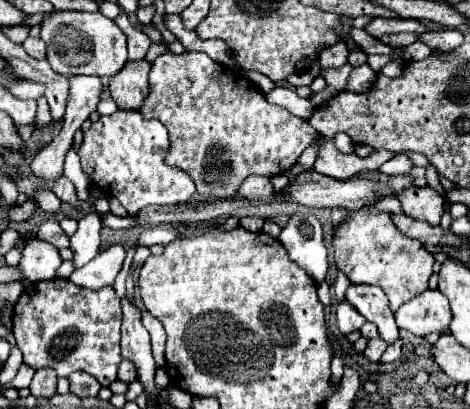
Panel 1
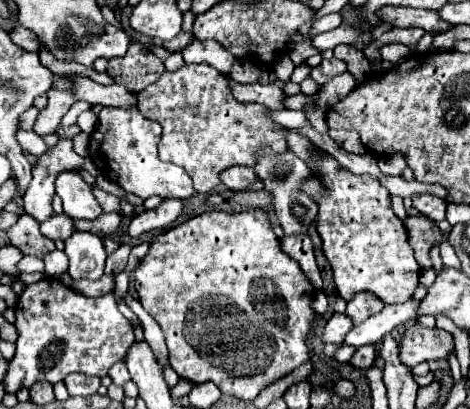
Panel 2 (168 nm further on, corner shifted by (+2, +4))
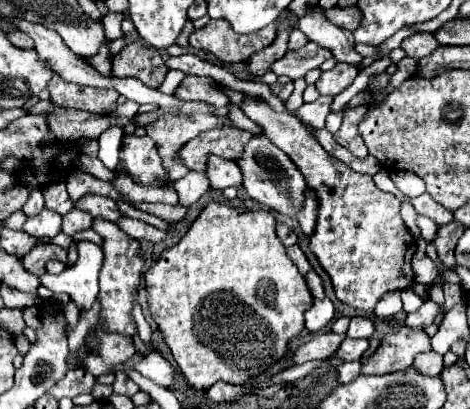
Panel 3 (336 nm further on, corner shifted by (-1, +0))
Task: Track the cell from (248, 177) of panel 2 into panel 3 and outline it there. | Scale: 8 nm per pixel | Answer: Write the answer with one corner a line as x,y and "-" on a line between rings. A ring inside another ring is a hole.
209,155
207,177
209,177
213,189
241,187
241,171
239,171
237,163
231,159
221,159
217,155

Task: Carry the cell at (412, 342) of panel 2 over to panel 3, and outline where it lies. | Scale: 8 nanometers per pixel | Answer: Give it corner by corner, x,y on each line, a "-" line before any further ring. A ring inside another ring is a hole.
397,327
389,331
373,331
369,337
369,349
361,357
361,373
385,375
407,369
417,353
429,349
429,337
421,329

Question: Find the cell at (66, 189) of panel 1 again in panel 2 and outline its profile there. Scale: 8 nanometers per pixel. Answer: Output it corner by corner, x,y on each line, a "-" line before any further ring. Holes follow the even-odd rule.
66,171
58,175
56,195
64,203
64,213
74,219
96,219
102,213
102,207
90,191
90,185
80,177
78,171

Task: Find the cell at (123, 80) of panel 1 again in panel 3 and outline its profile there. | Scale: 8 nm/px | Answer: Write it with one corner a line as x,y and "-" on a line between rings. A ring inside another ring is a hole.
127,43
113,57
115,77
135,77
147,87
159,87
167,75
167,65
157,49
149,49
143,43

